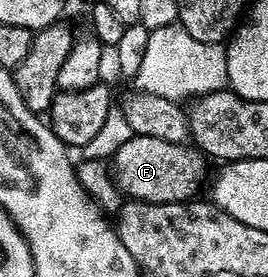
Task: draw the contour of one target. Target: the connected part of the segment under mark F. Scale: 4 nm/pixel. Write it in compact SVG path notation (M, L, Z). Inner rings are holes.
M135 134L114 153L112 177L122 194L136 202L188 202L197 199L198 189L207 185L206 165L206 155L193 145Z

